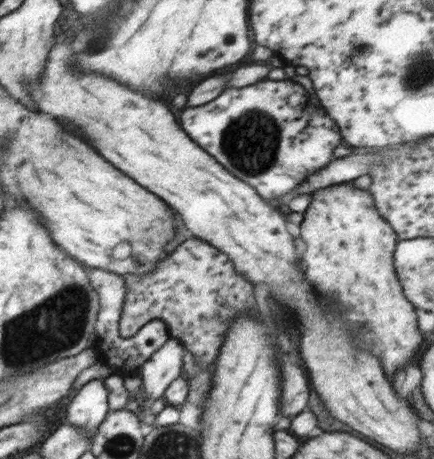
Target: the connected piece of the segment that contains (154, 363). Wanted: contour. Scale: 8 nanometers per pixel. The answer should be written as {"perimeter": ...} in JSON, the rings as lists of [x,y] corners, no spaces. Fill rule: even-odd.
{"perimeter":[[[170,337],[140,369],[141,391],[146,392],[146,401],[140,406],[140,414],[144,415],[141,422],[144,430],[151,428],[155,420],[155,415],[150,410],[152,402],[162,397],[172,381],[182,375],[184,349],[185,346],[179,339]]]}

